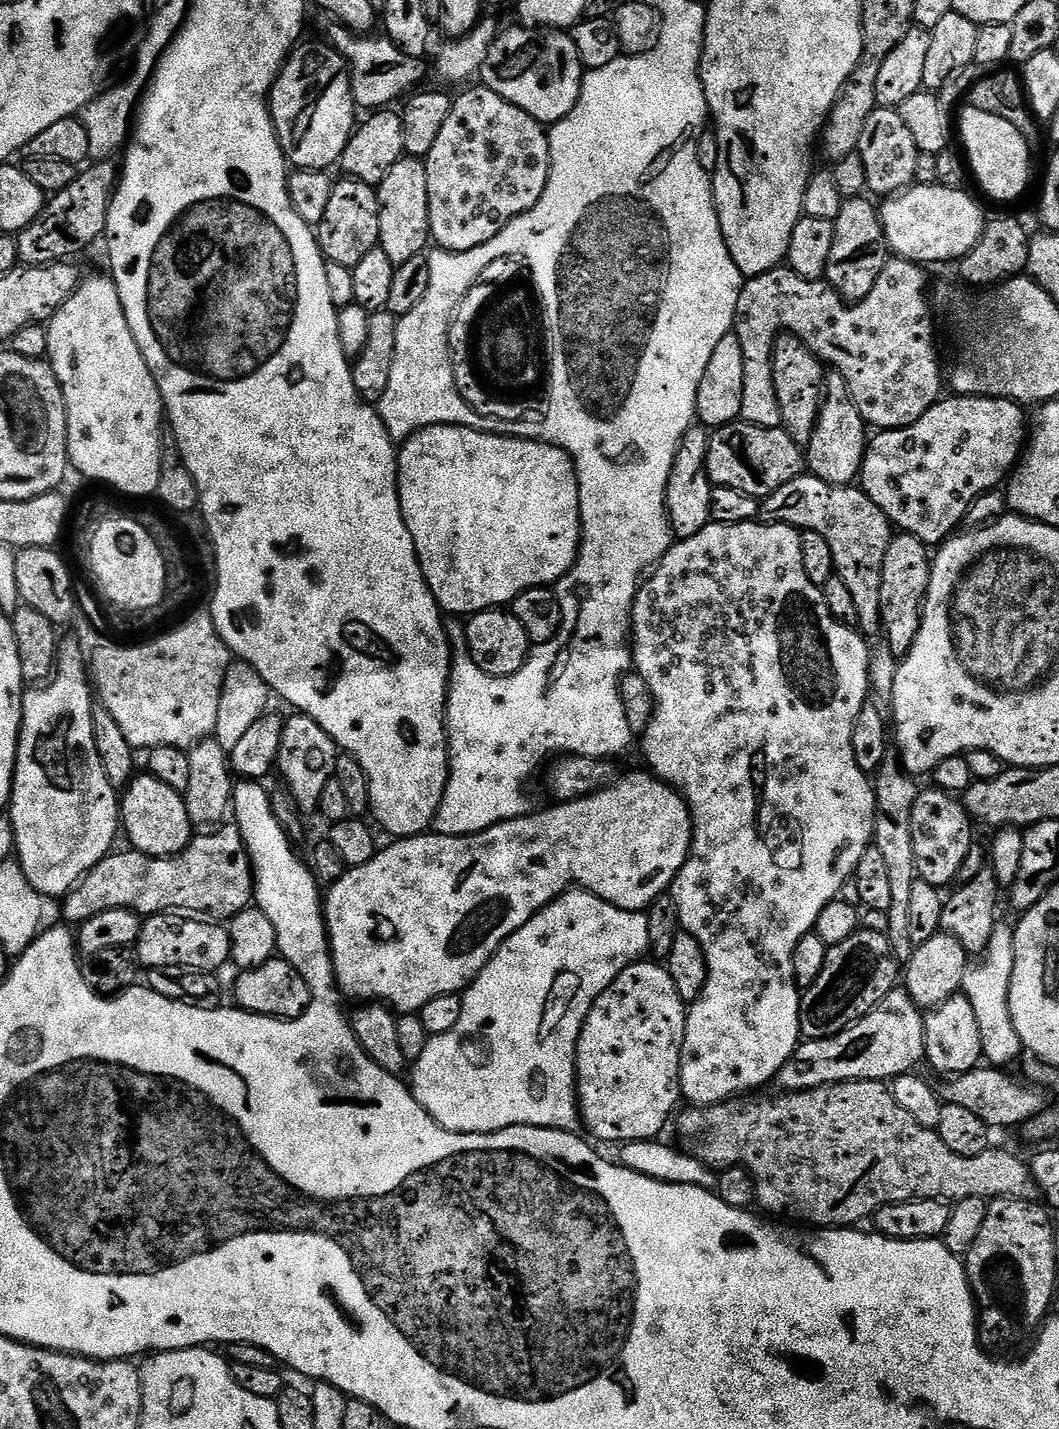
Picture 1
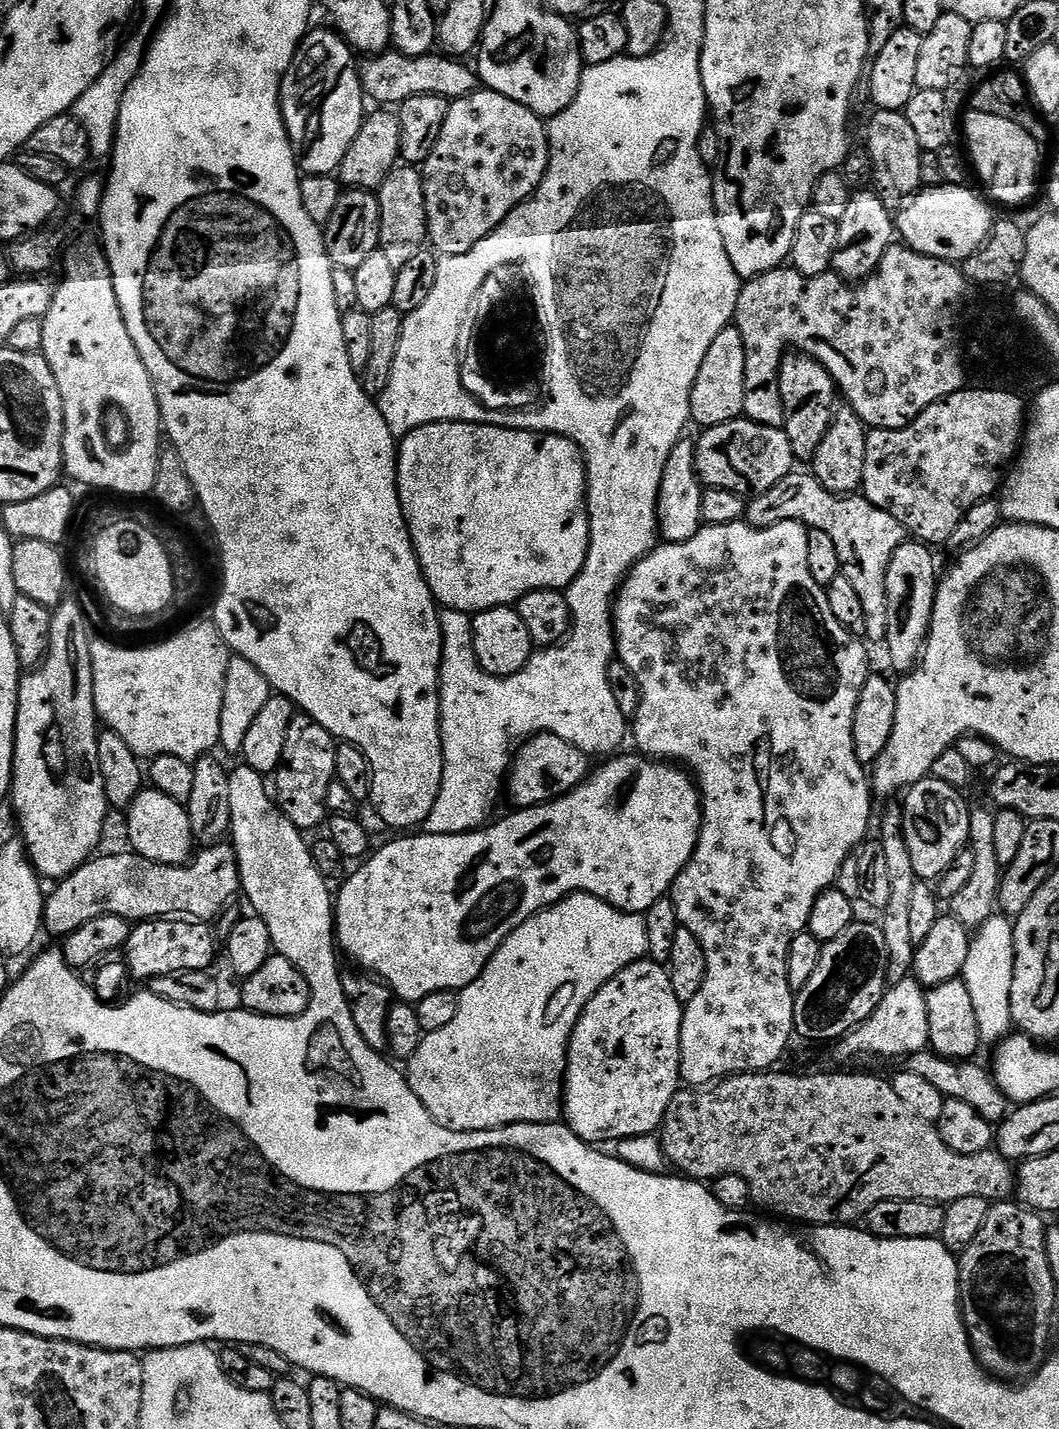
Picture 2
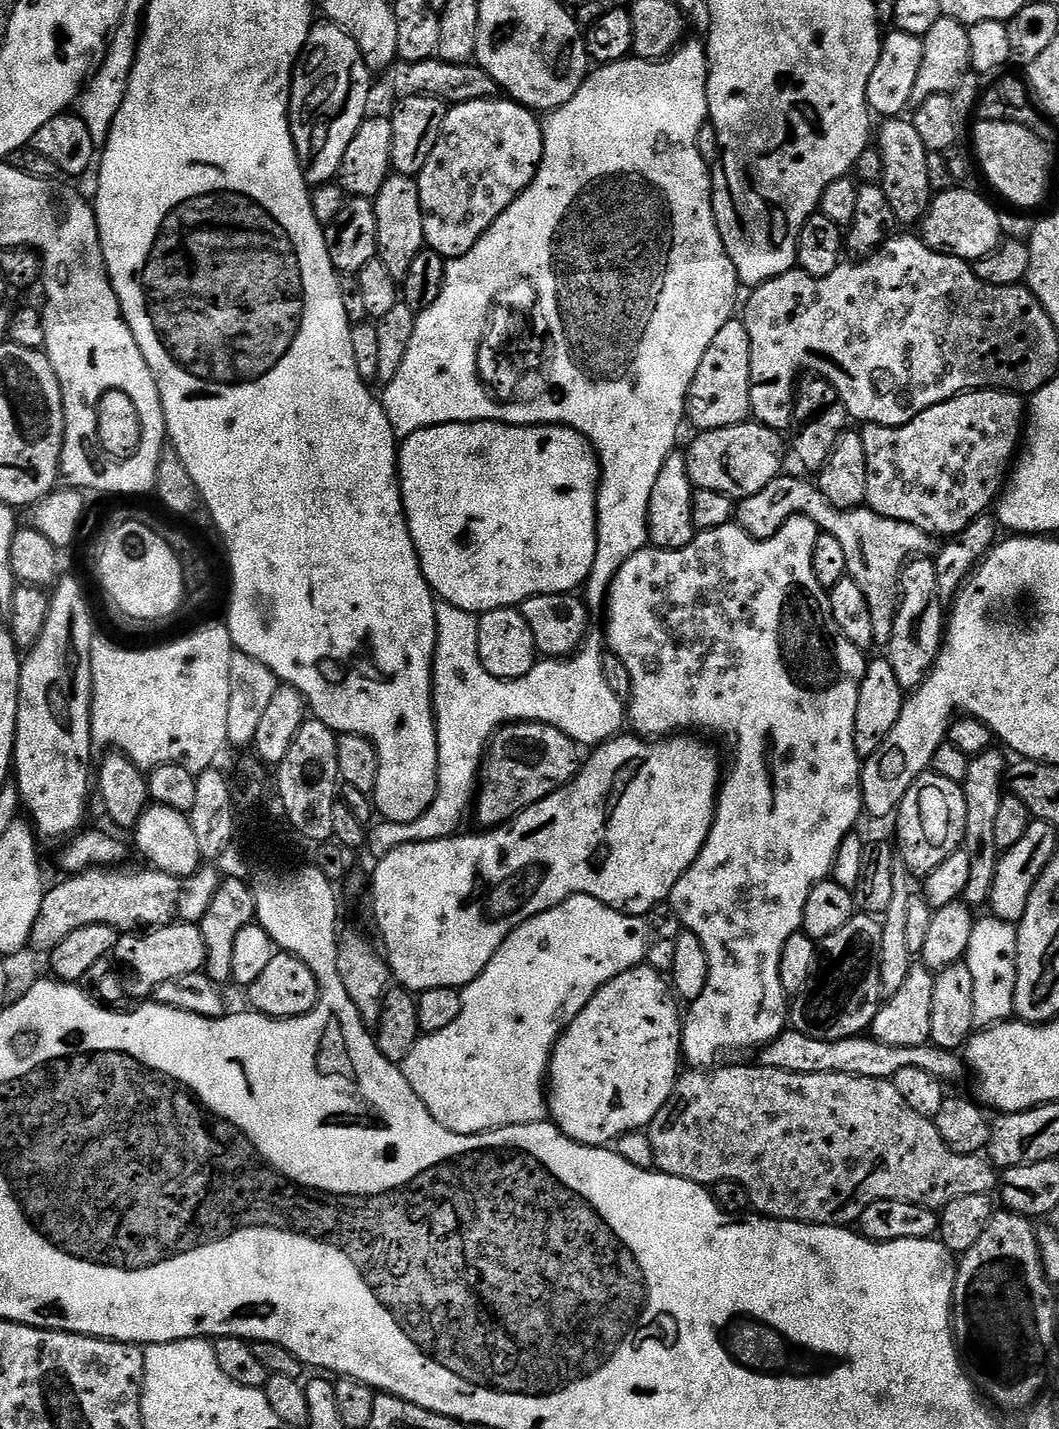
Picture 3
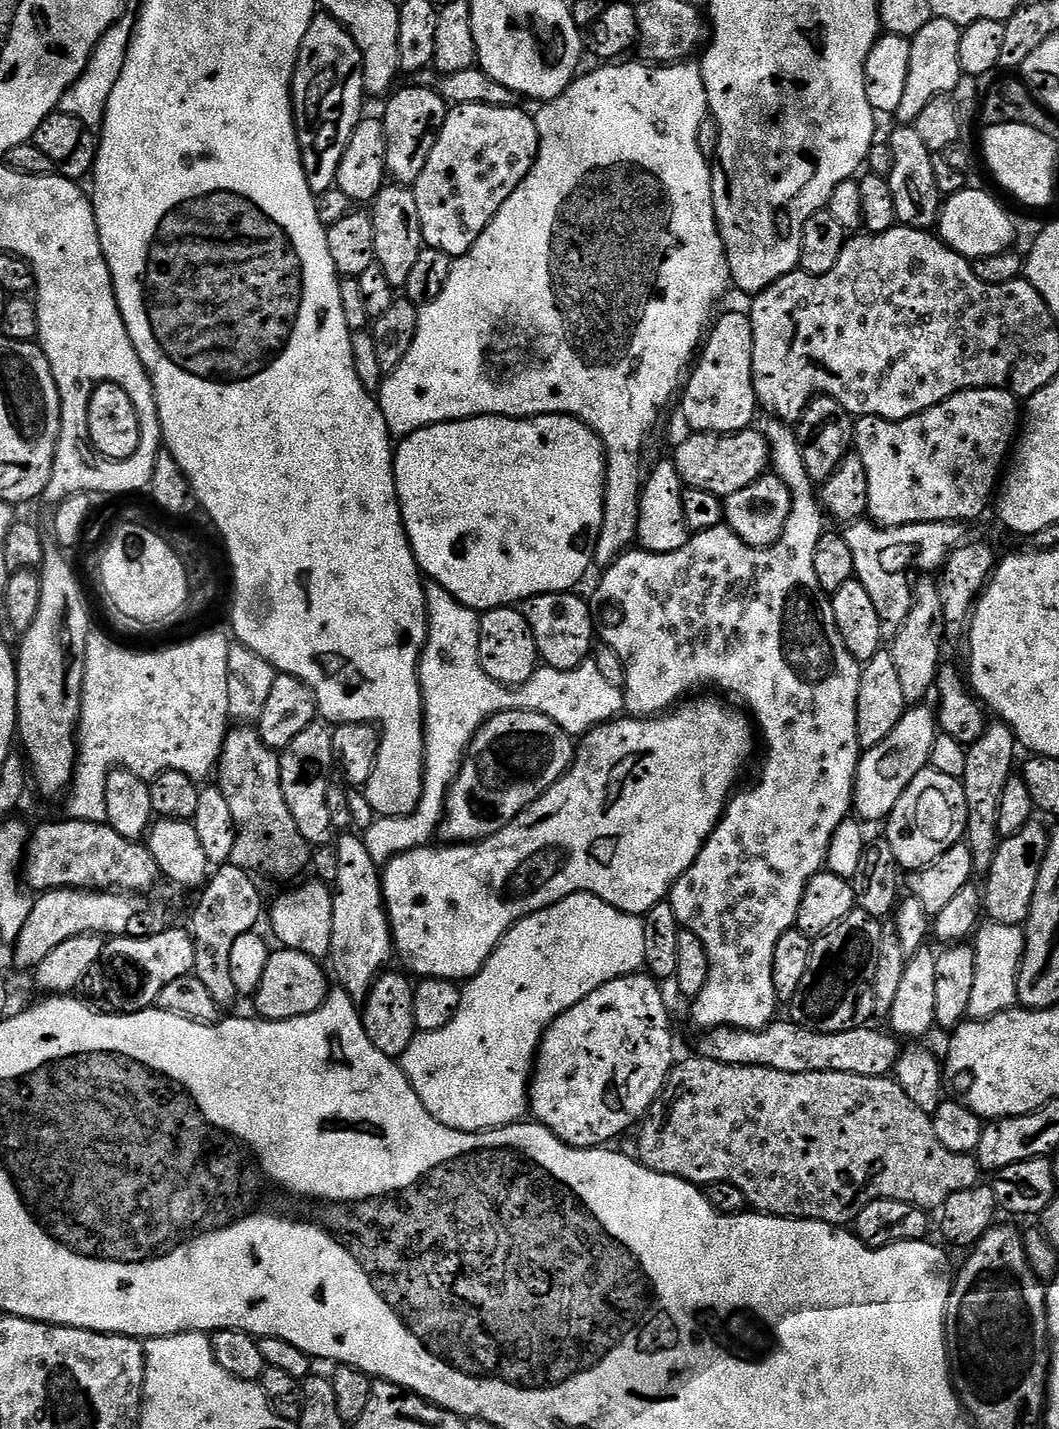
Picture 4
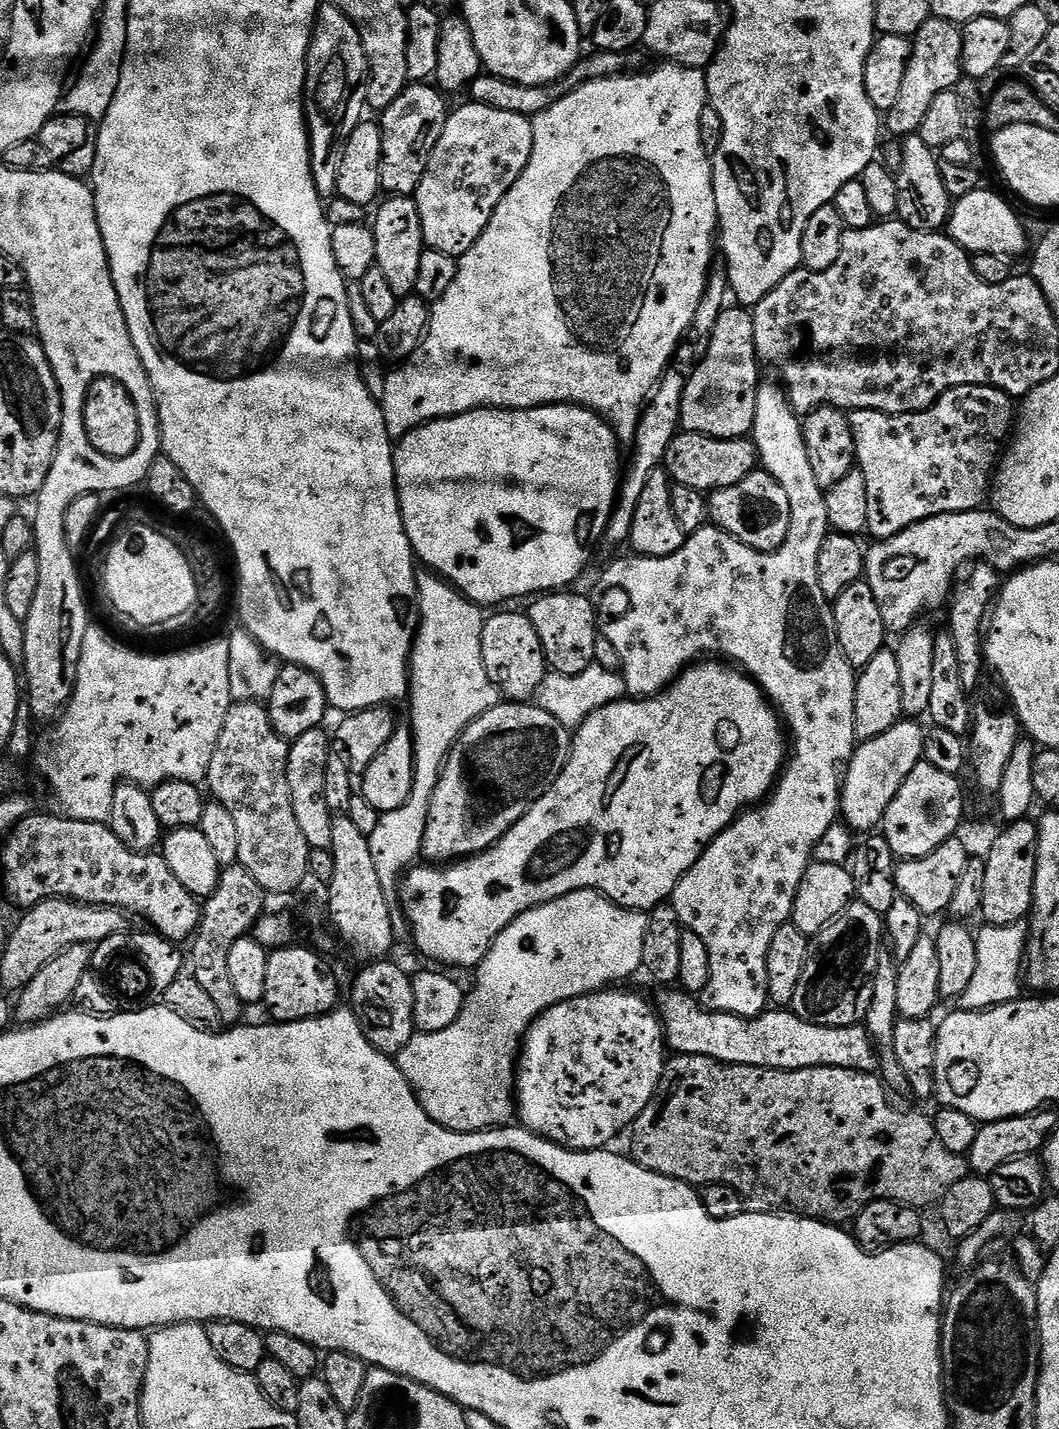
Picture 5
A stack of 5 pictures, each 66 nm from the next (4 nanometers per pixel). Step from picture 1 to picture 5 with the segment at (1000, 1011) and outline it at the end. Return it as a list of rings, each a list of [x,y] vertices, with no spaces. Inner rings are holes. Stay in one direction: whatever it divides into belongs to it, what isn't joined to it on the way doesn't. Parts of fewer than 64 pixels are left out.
[[[1023,923],[1012,924],[1009,928],[993,928],[991,926],[981,927],[981,932],[977,931],[975,933],[976,945],[978,946],[978,970],[974,970],[974,978],[970,981],[970,986],[966,988],[963,995],[960,996],[958,1001],[959,1007],[965,1012],[974,1012],[977,1010],[983,1010],[985,1008],[994,1008],[997,1004],[1009,1004],[1011,1000],[1021,999],[1022,992],[1022,965],[1026,960],[1026,928]]]

